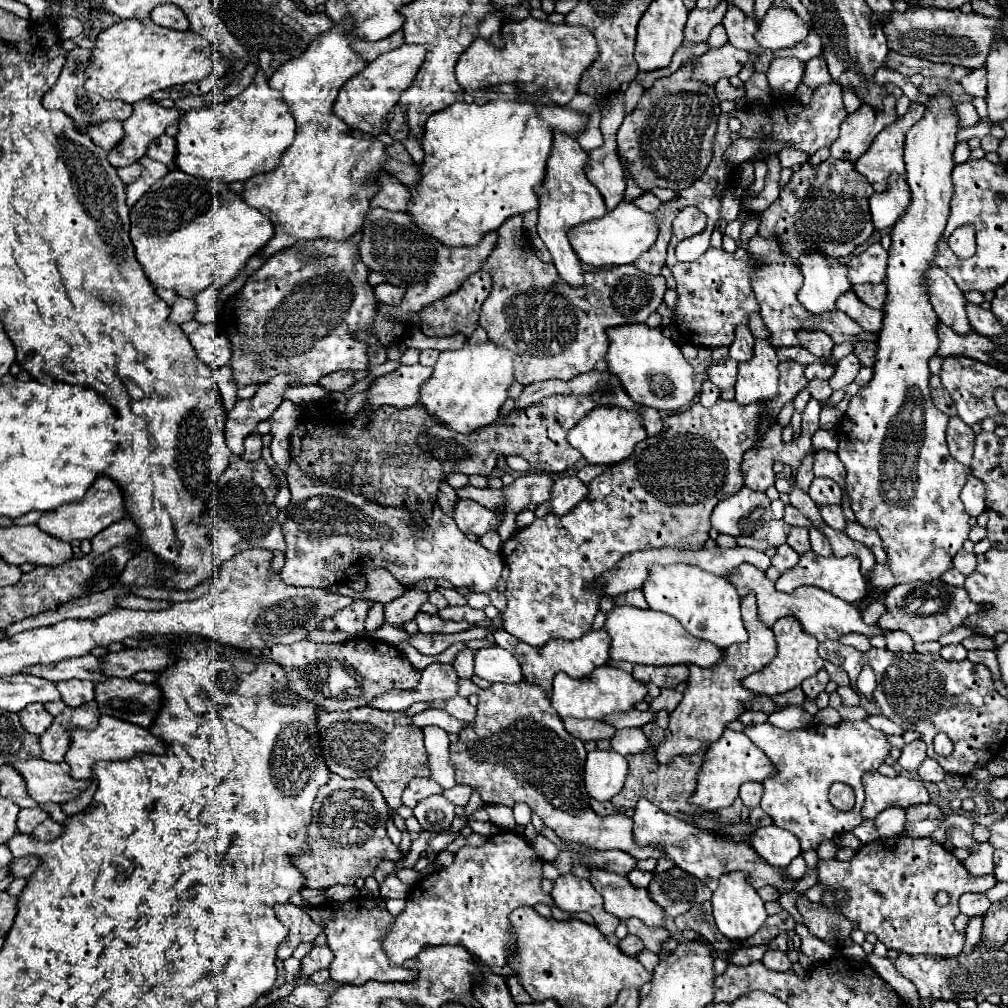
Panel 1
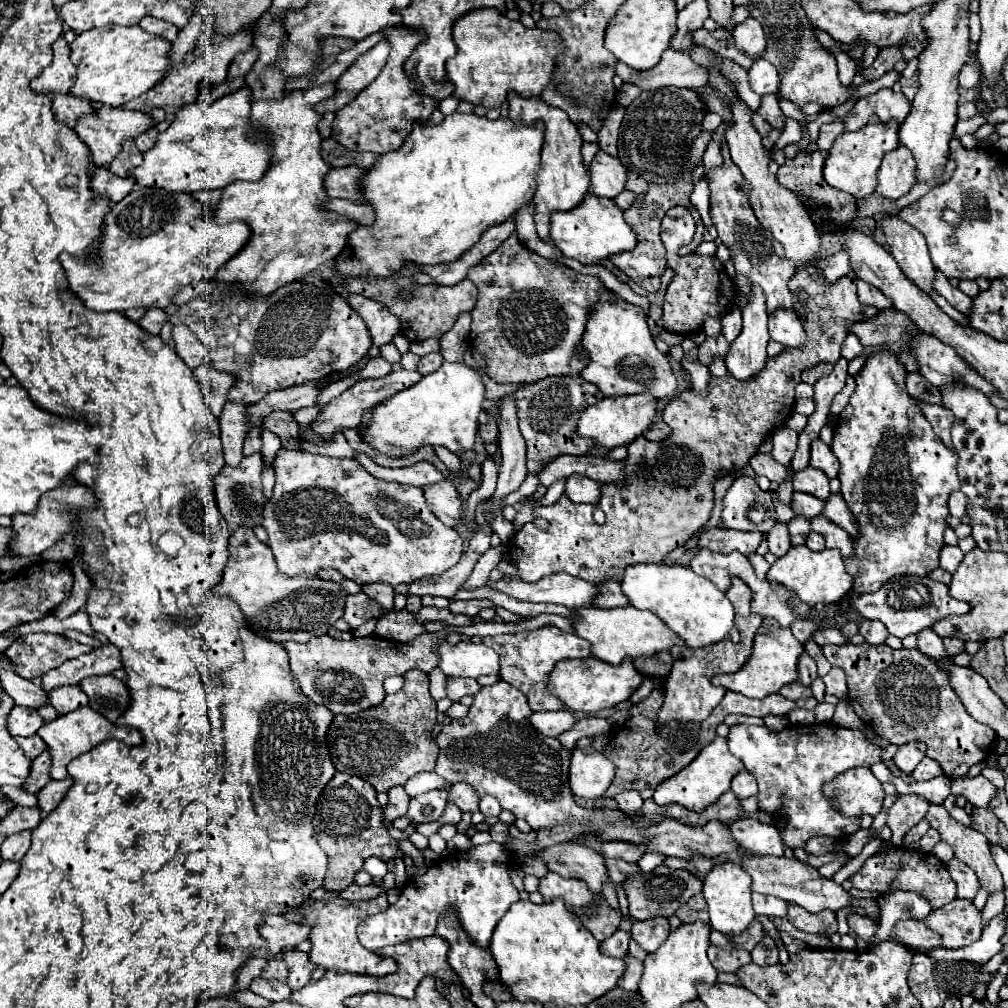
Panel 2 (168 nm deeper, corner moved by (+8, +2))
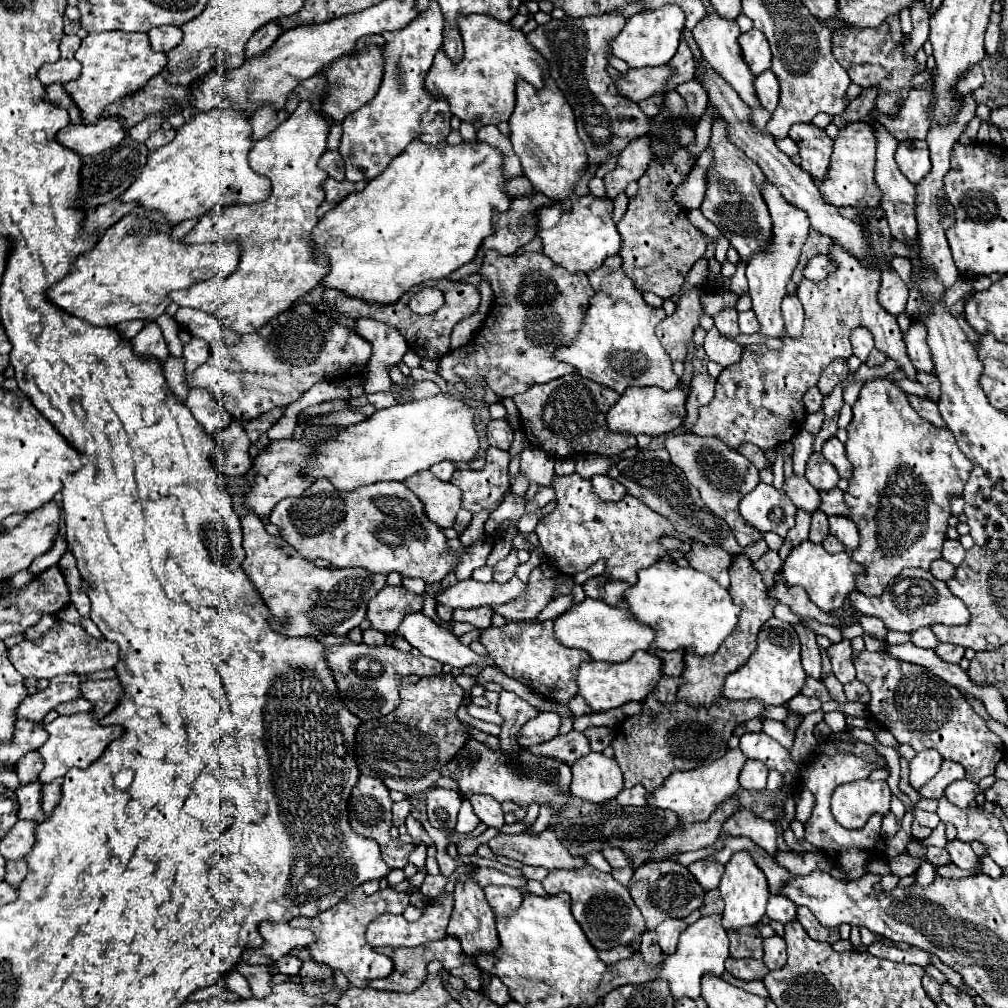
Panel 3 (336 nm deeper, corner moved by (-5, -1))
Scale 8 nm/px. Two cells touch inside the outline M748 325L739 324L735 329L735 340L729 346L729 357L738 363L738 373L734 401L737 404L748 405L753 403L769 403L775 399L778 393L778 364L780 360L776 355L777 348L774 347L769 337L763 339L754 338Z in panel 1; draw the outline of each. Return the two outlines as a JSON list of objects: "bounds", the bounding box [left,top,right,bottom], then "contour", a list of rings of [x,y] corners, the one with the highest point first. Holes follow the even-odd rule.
[{"bounds":[729,324,754,363],"contour":[[[739,324],[735,329],[735,340],[729,346],[729,357],[737,363],[750,360],[754,351],[754,336],[748,325]]]},{"bounds":[734,337,780,405],"contour":[[[769,337],[763,339],[755,338],[752,358],[743,363],[738,363],[738,373],[734,401],[737,404],[748,405],[753,403],[769,403],[775,399],[778,393],[778,364],[780,360],[776,355],[777,348],[774,347]]]}]

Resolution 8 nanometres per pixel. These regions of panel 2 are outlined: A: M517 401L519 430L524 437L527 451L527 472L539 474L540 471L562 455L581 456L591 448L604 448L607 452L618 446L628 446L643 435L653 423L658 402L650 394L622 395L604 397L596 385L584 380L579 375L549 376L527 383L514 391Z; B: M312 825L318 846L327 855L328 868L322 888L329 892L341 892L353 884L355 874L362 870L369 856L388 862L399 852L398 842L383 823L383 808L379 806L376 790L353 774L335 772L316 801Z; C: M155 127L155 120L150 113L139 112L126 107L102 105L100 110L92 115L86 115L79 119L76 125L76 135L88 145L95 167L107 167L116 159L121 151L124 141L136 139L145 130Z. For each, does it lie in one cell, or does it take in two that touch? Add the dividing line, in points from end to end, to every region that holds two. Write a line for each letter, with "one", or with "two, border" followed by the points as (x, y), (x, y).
A: two, border (605, 397), (588, 405), (576, 419), (575, 432), (588, 439), (593, 446)
B: one
C: one

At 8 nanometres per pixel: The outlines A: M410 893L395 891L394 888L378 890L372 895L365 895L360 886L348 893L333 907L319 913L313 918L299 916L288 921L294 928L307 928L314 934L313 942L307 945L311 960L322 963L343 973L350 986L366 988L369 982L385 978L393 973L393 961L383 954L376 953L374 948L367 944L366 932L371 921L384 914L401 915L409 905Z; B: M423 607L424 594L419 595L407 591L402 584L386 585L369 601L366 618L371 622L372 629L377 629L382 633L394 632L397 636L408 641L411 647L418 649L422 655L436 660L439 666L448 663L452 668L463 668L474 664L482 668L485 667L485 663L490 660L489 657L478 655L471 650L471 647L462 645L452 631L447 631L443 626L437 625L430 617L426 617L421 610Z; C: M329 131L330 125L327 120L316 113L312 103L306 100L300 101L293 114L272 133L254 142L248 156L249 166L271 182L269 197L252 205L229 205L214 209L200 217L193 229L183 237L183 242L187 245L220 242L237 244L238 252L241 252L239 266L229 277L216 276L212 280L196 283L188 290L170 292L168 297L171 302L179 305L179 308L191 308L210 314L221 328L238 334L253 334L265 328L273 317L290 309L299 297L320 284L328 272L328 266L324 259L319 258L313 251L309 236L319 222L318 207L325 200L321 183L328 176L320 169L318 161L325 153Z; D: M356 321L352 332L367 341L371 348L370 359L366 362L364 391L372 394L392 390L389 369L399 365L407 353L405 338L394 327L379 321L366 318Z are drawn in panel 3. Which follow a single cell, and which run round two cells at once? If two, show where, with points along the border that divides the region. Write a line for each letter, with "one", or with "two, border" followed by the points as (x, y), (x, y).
A: one
B: two, border (421, 611), (408, 612), (400, 620), (394, 631)
C: one
D: one

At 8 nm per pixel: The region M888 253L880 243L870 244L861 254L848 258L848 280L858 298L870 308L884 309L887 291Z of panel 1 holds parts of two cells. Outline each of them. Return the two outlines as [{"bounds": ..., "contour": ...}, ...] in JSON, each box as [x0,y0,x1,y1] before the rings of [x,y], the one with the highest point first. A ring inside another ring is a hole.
[{"bounds":[848,243,888,285],"contour":[[[880,243],[870,244],[861,254],[848,258],[850,285],[885,283],[887,259],[888,253]]]},{"bounds":[851,283,887,309],"contour":[[[885,283],[851,285],[858,298],[870,308],[884,309],[887,291]]]}]

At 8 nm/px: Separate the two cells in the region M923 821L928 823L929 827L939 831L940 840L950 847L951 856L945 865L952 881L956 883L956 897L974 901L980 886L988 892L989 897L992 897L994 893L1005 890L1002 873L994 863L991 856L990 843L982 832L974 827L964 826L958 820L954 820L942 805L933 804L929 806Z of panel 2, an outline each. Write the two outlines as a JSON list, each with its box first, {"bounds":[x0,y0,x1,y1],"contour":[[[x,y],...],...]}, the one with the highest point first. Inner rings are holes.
[{"bounds":[923,804,1005,897],"contour":[[[933,804],[929,806],[923,821],[928,823],[929,827],[939,831],[941,835],[940,840],[950,847],[951,856],[963,862],[963,864],[976,873],[978,881],[980,881],[980,886],[988,892],[989,897],[992,897],[994,893],[1005,890],[1002,873],[1000,873],[1000,870],[998,870],[994,863],[991,856],[990,843],[982,832],[976,830],[974,827],[964,826],[958,820],[954,820],[950,816],[950,813],[948,813],[948,810],[942,805]]]},{"bounds":[945,856,980,901],"contour":[[[950,856],[948,863],[945,863],[945,865],[952,881],[956,883],[956,897],[974,901],[978,890],[980,890],[980,881],[978,881],[976,873],[953,856]]]}]

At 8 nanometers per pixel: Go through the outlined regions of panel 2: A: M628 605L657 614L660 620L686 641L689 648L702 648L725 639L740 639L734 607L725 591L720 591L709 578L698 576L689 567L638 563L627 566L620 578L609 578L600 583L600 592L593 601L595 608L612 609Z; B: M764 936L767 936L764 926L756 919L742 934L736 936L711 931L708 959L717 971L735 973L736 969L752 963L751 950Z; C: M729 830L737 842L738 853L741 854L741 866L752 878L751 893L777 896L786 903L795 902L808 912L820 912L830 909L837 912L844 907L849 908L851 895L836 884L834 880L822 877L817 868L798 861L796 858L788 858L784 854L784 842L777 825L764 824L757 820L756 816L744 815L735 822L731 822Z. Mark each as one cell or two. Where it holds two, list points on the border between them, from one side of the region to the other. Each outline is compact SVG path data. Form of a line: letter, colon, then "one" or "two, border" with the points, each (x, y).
A: two, border (620, 578), (621, 589), (630, 604)
B: two, border (710, 943), (724, 949), (740, 948), (750, 952)
C: two, border (738, 847), (740, 846), (756, 855), (783, 855)

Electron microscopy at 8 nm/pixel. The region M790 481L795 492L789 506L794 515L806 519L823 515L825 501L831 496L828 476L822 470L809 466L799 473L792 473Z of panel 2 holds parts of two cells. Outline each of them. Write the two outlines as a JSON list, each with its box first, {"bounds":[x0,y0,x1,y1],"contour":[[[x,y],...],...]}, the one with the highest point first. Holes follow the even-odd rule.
[{"bounds":[790,466,831,501],"contour":[[[812,466],[799,473],[792,473],[790,481],[796,492],[812,494],[815,498],[825,501],[831,496],[828,476],[822,470],[817,470]]]},{"bounds":[789,492,826,519],"contour":[[[793,492],[792,502],[789,505],[794,511],[794,515],[812,519],[823,515],[824,507],[826,507],[825,500],[815,498],[812,494],[805,494],[805,492]]]}]

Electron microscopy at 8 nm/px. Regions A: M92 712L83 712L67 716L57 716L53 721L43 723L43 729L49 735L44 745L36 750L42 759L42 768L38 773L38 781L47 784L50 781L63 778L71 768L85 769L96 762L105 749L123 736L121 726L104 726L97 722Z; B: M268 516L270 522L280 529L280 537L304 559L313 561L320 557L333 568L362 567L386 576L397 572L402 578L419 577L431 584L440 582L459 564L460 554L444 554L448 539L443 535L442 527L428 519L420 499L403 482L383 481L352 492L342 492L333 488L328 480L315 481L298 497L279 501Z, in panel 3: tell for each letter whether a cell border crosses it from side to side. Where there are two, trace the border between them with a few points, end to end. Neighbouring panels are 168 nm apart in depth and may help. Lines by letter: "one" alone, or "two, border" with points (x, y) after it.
A: one
B: one

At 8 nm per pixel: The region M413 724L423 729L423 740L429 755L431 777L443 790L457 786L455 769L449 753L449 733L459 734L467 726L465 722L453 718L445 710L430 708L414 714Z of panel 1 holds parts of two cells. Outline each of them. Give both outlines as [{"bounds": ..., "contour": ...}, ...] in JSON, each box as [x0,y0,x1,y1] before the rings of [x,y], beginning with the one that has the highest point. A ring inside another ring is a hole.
[{"bounds":[413,707,467,734],"contour":[[[432,707],[418,714],[414,714],[413,724],[422,729],[424,729],[425,726],[435,725],[445,730],[445,732],[455,734],[459,734],[459,732],[467,726],[465,722],[453,718],[452,715],[448,714],[445,710]]]},{"bounds":[423,725,457,790],"contour":[[[429,725],[423,729],[423,740],[429,755],[429,768],[431,777],[443,790],[457,786],[455,782],[455,769],[449,753],[449,733],[439,726]]]}]

